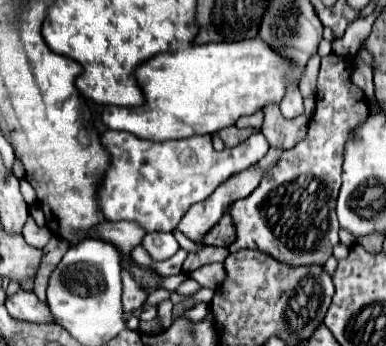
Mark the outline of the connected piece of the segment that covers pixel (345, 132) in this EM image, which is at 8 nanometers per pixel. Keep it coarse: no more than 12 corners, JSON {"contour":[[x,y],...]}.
{"contour":[[324,56],[302,142],[230,206],[230,252],[324,264],[344,146],[368,118],[354,64]]}

